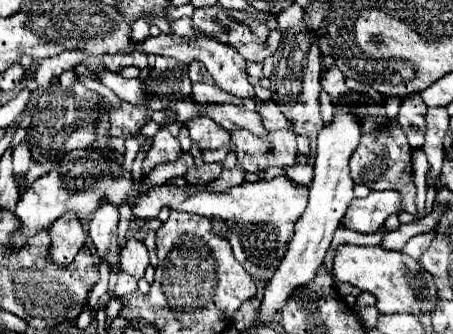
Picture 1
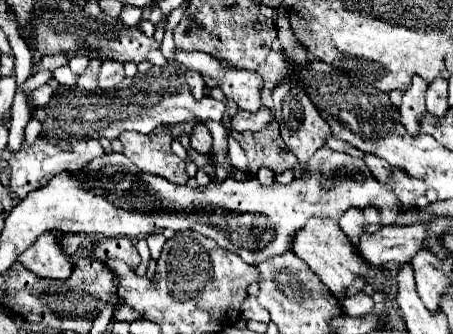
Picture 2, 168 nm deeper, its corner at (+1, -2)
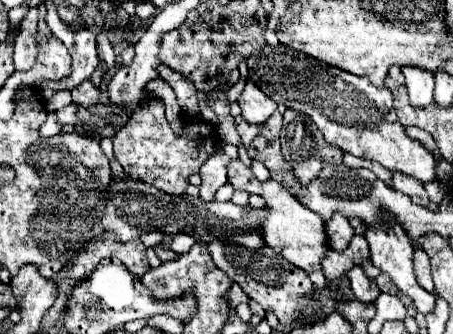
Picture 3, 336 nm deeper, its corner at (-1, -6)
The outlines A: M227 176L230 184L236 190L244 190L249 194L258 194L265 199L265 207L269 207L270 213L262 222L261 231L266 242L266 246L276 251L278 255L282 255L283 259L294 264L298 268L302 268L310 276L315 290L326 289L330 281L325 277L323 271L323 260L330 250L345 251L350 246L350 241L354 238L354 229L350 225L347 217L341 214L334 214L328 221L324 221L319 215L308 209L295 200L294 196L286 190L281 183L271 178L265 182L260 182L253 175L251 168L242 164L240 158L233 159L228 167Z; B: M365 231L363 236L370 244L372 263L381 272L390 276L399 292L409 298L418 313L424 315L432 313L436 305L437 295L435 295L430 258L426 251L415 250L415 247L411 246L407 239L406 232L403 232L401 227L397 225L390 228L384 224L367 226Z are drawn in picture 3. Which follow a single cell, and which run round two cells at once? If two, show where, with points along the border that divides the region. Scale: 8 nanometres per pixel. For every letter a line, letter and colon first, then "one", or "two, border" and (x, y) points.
A: two, border (325, 221), (325, 231), (331, 249)
B: two, border (414, 249), (412, 264), (417, 283), (434, 294)

